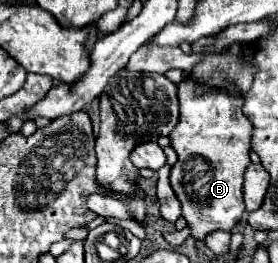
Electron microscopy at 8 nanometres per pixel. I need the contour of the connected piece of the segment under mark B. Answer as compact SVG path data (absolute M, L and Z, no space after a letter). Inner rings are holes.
M186 78L178 86L180 122L172 130L172 148L178 154L176 166L170 170L170 184L182 204L182 218L186 220L192 238L204 242L206 234L216 230L232 230L244 214L242 180L250 164L252 124L242 114L242 98L230 96L222 90L210 90L196 96L194 82ZM200 158L206 164L186 164L186 160Z

